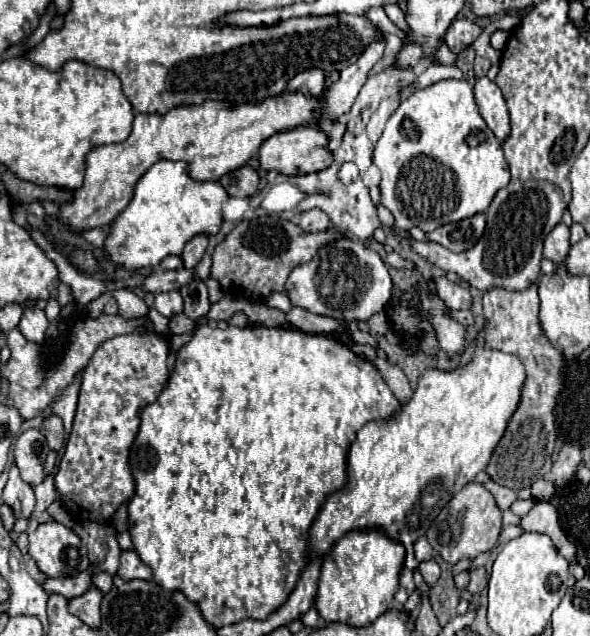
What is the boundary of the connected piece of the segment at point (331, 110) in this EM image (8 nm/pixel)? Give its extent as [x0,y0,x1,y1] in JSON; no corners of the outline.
[325,37,385,121]

